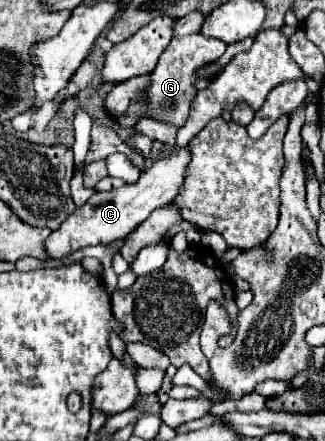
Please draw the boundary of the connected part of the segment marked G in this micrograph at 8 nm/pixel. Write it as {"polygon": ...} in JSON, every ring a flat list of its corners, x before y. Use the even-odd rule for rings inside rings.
{"polygon":[[198,33,184,35,182,39,172,39,172,43,160,55,156,69,150,73,150,81,146,87,146,111,144,111,146,115,144,117,160,121,160,123,170,123,176,129,180,129,186,123,190,105,198,93,198,89,194,87,198,79,198,71,204,65,214,63,224,51,226,51,226,45,218,43,218,39,206,39,204,35,198,35]]}

